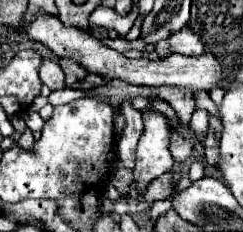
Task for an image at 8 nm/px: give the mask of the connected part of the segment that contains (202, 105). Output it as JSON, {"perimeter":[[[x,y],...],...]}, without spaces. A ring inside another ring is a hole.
{"perimeter":[[[198,91],[196,95],[196,103],[198,103],[198,109],[206,109],[210,115],[218,117],[218,105],[210,99],[210,95],[206,91]]]}

